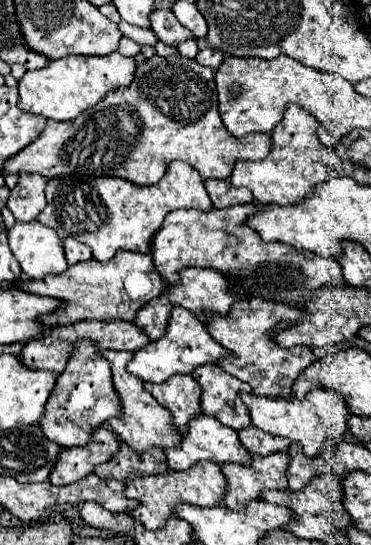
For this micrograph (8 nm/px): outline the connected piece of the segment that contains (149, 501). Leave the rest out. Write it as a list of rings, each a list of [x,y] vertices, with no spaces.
[[[209,461],[195,463],[189,471],[167,471],[165,475],[137,477],[125,485],[125,495],[129,499],[137,499],[139,507],[131,511],[131,517],[143,523],[149,529],[165,527],[167,519],[175,517],[173,507],[177,503],[189,503],[197,507],[217,507],[223,503],[223,495],[227,495],[227,483],[221,473],[221,467]]]

